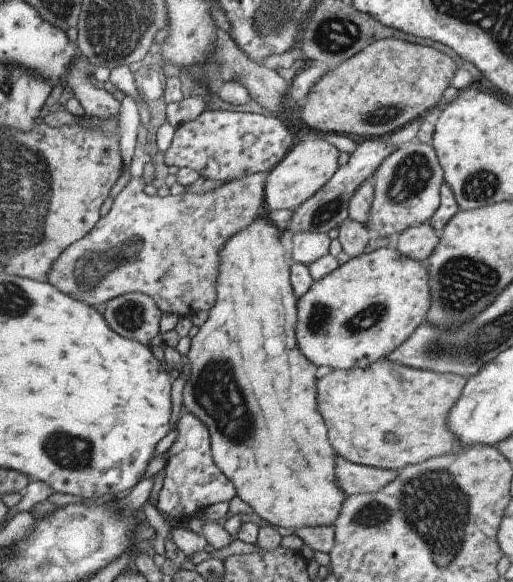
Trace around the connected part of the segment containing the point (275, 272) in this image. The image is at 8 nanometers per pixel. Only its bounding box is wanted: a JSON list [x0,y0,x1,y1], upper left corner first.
[182,210,347,532]

